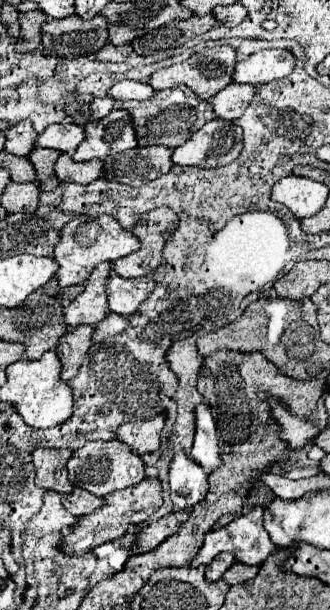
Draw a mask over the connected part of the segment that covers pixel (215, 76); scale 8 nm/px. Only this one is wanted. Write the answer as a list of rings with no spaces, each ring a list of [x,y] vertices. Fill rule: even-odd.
[[[221,45],[221,47],[213,47],[213,49],[201,49],[197,53],[193,53],[189,59],[185,59],[183,63],[177,63],[177,65],[171,65],[171,67],[165,67],[161,71],[155,71],[151,77],[149,77],[149,85],[155,89],[155,91],[163,91],[163,89],[171,89],[171,87],[177,87],[177,85],[187,85],[197,97],[201,99],[209,99],[213,97],[215,93],[219,93],[223,87],[227,87],[231,83],[231,73],[233,73],[233,67],[235,67],[237,59],[235,59],[235,49],[229,47],[229,45]]]

